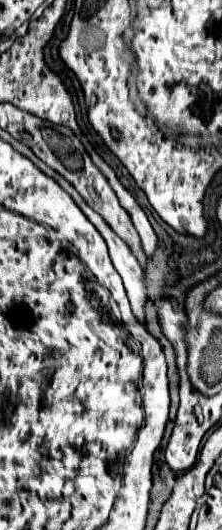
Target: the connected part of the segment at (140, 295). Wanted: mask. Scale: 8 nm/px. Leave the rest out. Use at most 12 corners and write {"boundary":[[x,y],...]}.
{"boundary":[[51,177],[73,197],[107,241],[133,315],[145,325],[145,273],[131,249],[79,197],[69,181]]}

